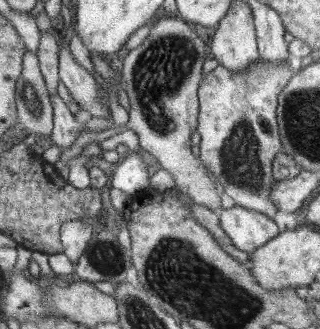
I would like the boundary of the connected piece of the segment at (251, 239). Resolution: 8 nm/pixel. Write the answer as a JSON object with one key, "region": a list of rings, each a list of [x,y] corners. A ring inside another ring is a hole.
{"region":[[[237,205],[223,210],[221,220],[222,228],[237,248],[250,253],[267,245],[281,233],[274,218]]]}

